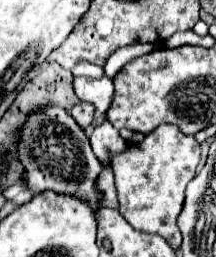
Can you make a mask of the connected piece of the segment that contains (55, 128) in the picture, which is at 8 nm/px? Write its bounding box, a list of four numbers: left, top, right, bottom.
[17,103,103,207]

